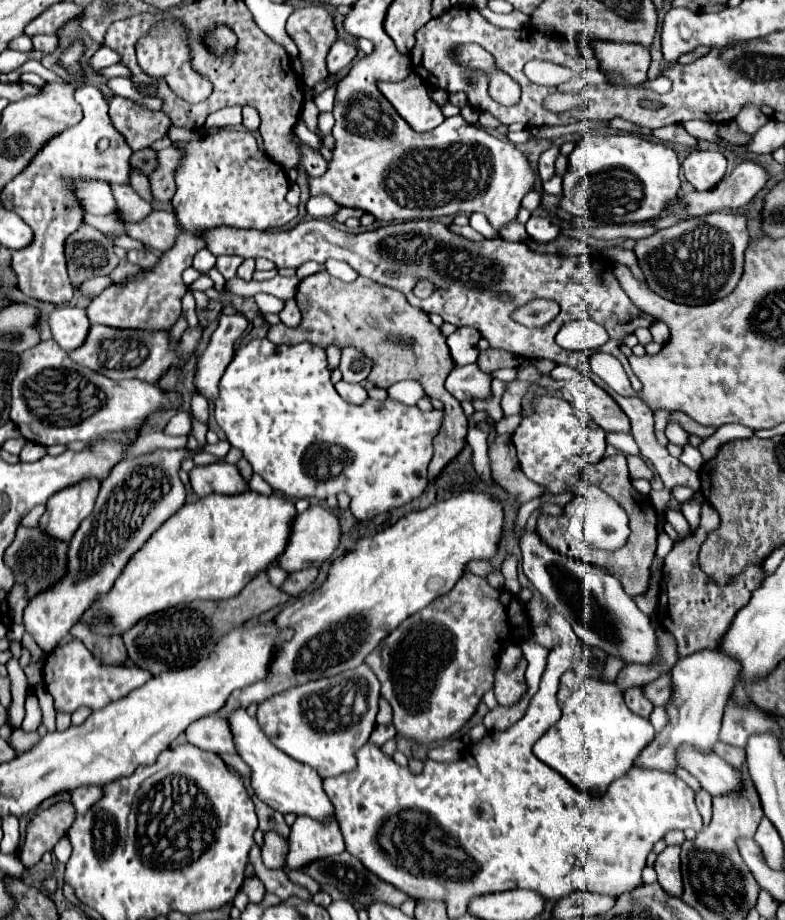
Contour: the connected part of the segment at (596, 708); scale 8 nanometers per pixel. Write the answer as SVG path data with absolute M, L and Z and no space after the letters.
M588 678L564 702L562 718L554 726L550 726L550 730L534 744L532 750L538 760L542 760L546 766L550 766L560 776L564 776L580 792L586 792L590 796L602 796L608 790L610 782L624 776L634 766L634 760L638 758L640 750L644 750L644 746L648 746L648 742L652 740L654 740L652 724L646 718L628 710L628 706L624 704L624 694L616 684L602 682L600 678L594 680Z

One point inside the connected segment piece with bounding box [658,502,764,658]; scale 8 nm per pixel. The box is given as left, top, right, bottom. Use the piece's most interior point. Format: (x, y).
(697, 614)

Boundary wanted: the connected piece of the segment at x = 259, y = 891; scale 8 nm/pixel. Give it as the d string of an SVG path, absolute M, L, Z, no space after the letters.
M248 878L248 880L244 880L244 888L242 888L242 892L250 898L252 904L260 904L262 898L264 898L264 894L266 894L264 884L262 884L258 878Z

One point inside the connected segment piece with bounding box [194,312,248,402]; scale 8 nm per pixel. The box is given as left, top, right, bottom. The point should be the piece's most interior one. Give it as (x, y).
(211, 365)

